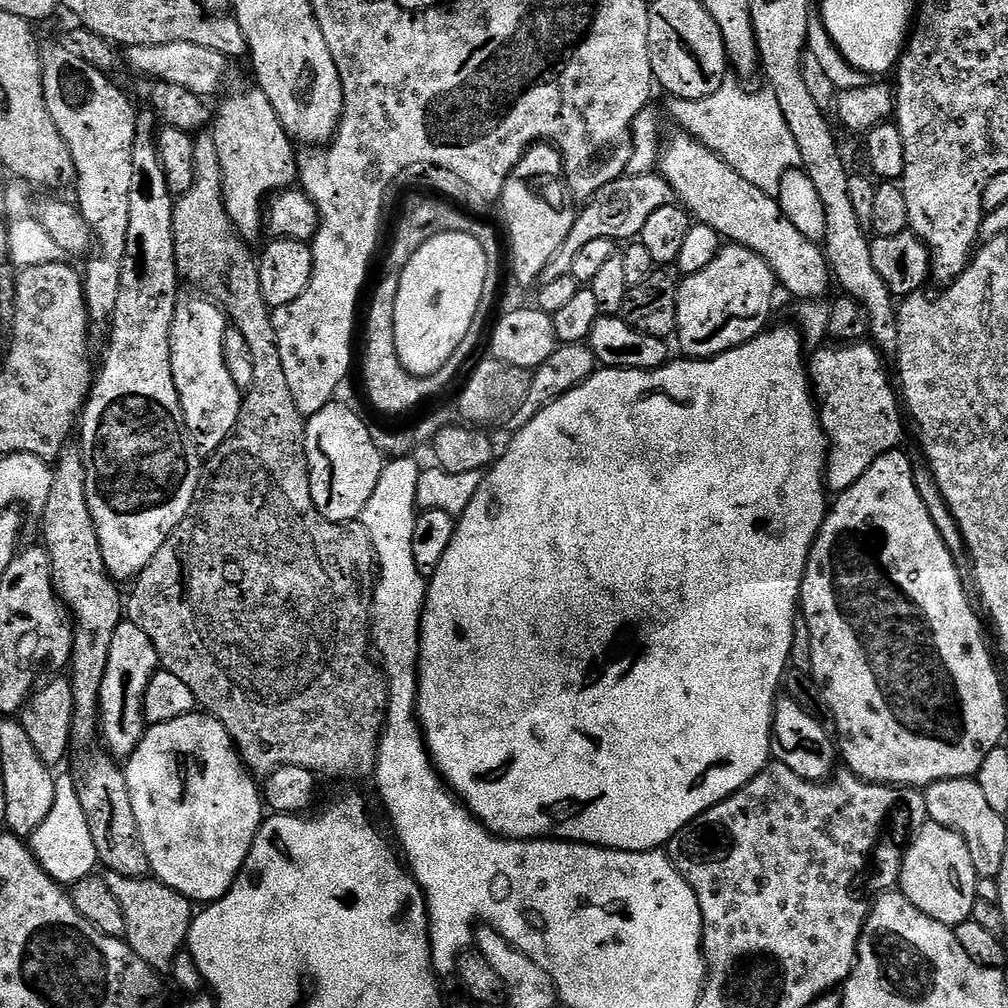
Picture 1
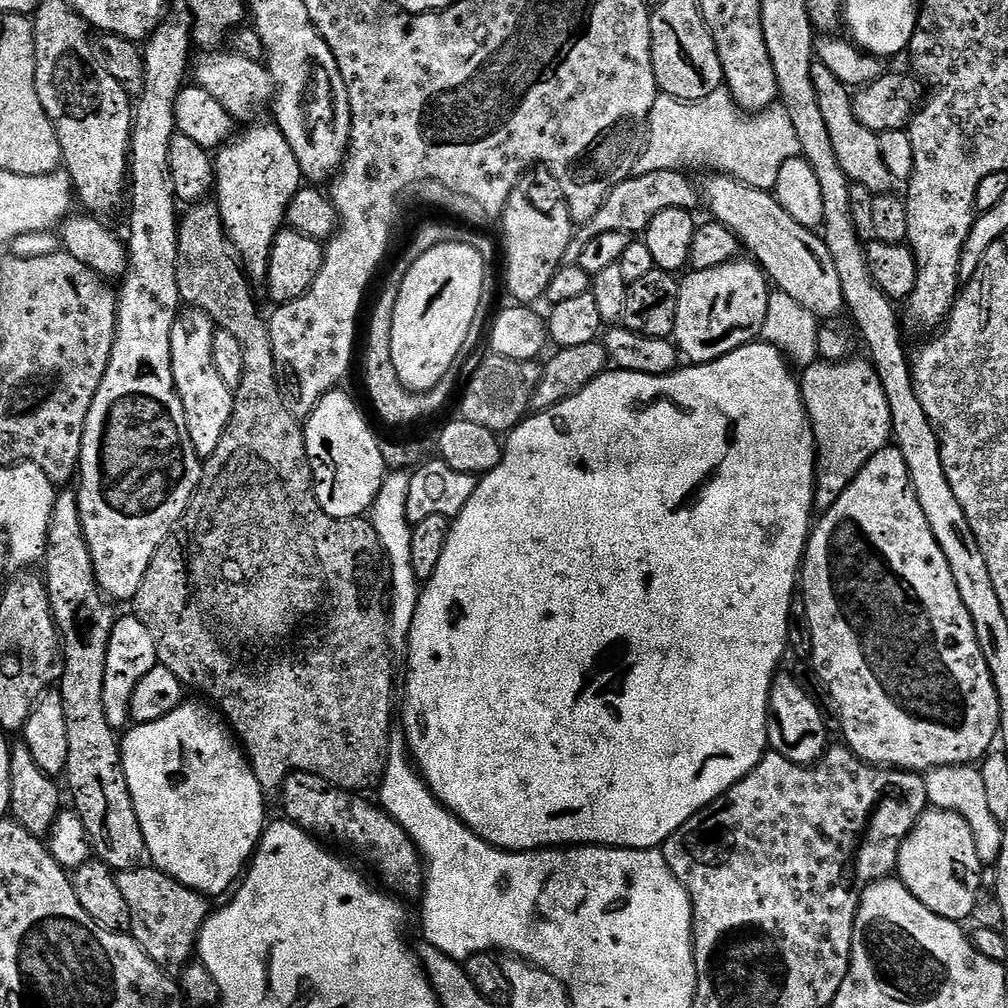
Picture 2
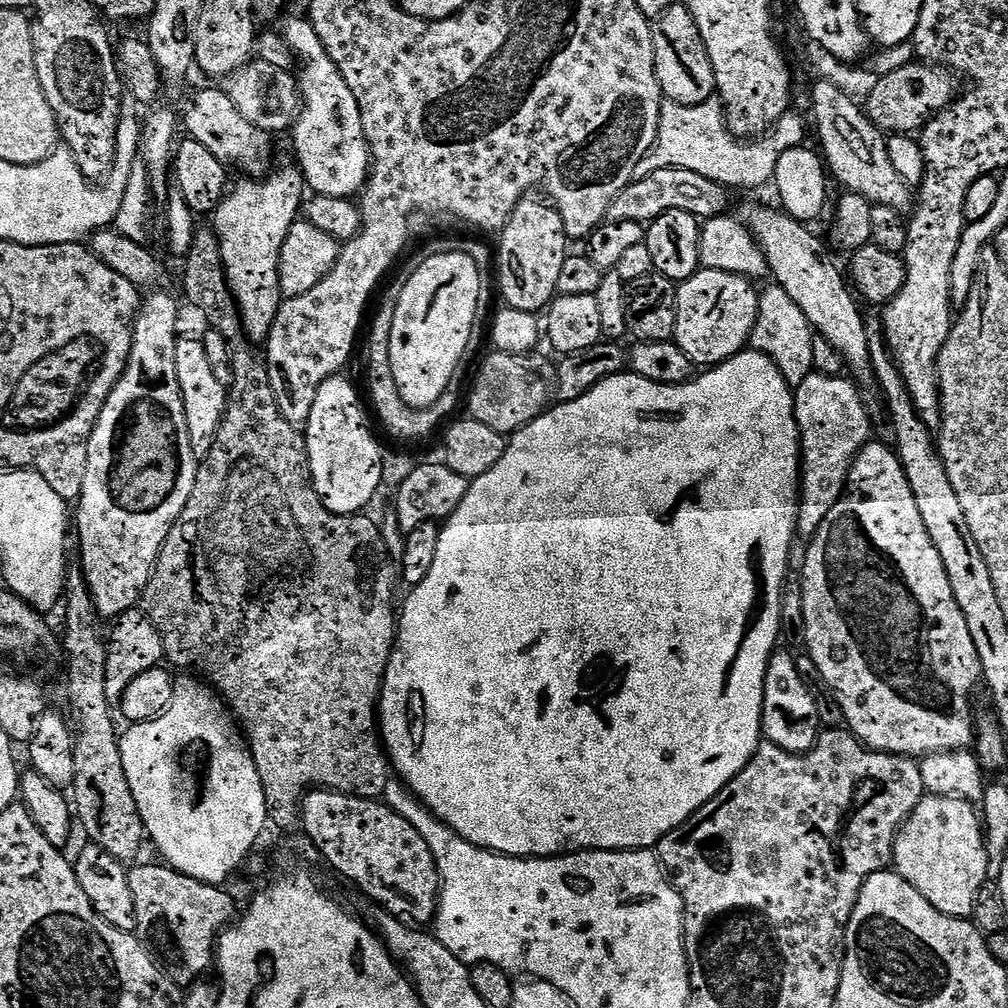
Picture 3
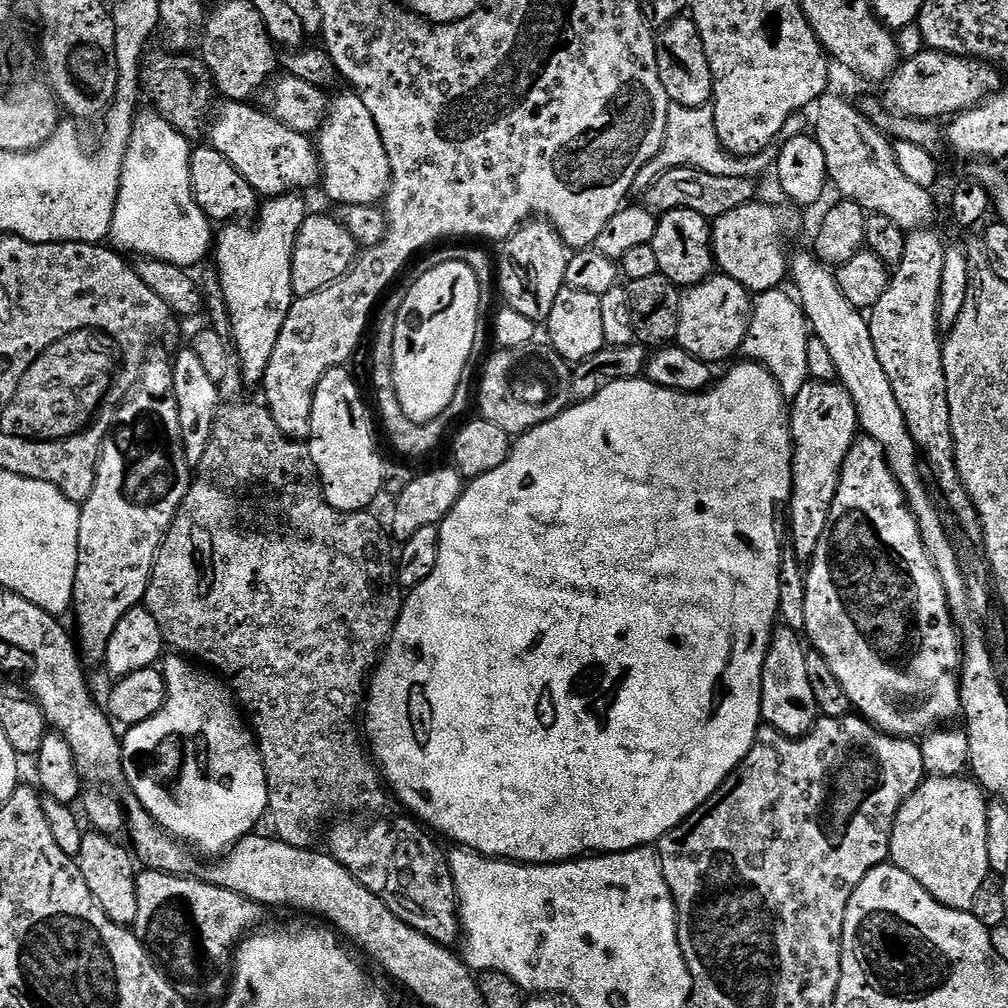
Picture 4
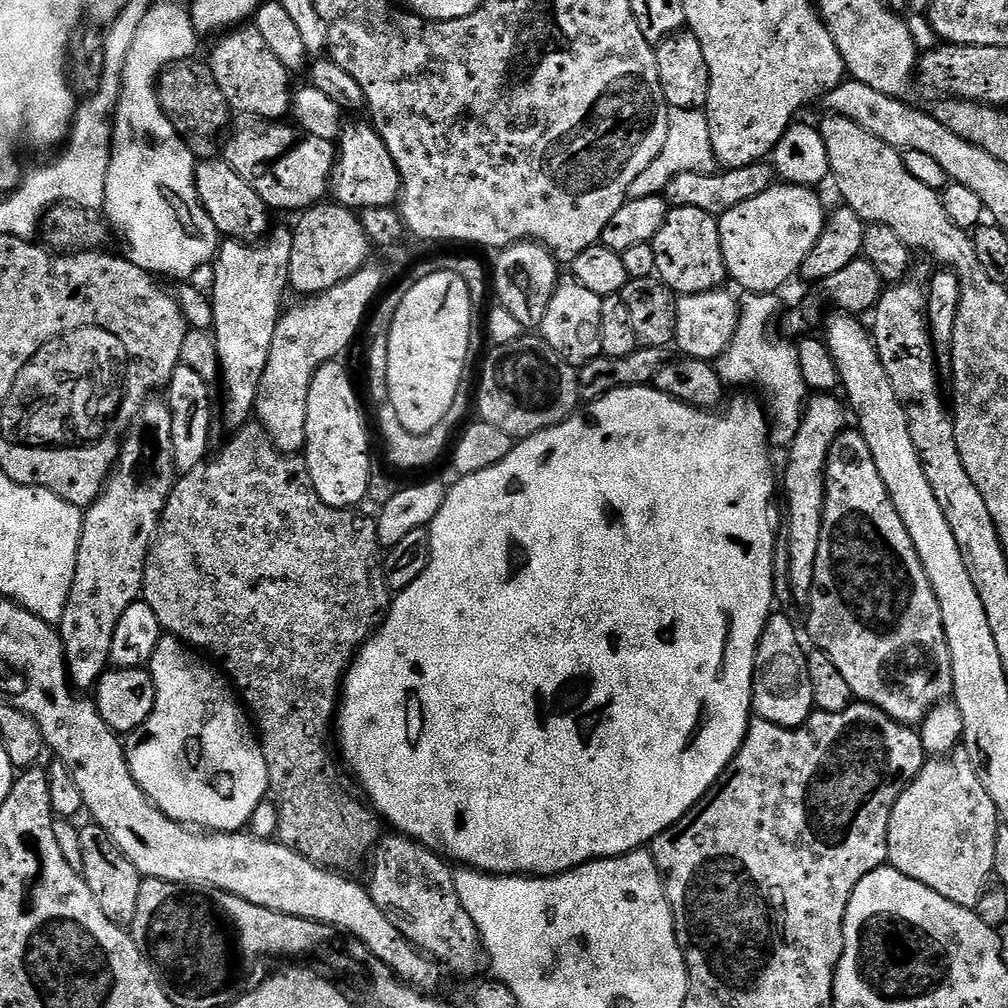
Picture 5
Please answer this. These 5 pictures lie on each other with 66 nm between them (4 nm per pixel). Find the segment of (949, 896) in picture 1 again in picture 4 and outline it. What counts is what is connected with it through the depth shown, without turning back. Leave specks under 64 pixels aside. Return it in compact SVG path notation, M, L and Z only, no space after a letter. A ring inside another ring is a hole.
M929 775L914 794L905 798L904 805L898 810L888 847L891 863L906 870L906 874L917 880L940 904L948 908L971 909L983 880L990 873L987 850L989 803L985 789L967 775Z

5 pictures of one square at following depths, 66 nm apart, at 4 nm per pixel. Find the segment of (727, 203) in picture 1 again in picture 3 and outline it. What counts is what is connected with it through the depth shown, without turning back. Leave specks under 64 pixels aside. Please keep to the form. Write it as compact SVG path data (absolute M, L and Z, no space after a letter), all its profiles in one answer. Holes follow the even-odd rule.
M779 207L776 208L748 208L742 214L744 224L752 229L756 243L768 259L769 273L773 277L776 275L775 283L778 287L786 290L786 294L790 294L790 298L798 302L798 310L806 314L813 329L842 354L847 371L857 381L871 381L872 359L866 334L866 316L860 313L860 308L856 305L857 297L845 273L843 276L839 266L832 261L832 256L828 253L829 245L824 245L808 229L811 227L807 223L796 220Z

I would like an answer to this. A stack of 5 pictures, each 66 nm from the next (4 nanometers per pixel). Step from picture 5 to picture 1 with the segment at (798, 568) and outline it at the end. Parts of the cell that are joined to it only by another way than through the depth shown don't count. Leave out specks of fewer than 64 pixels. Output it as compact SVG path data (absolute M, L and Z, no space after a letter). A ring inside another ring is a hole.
M828 342L811 353L807 370L820 413L820 424L828 436L826 488L829 493L839 494L854 486L854 482L858 482L858 478L862 478L862 474L866 474L866 470L870 470L878 458L882 458L882 454L901 447L900 439L904 436L904 424L900 421L902 400L894 387L893 377L892 380L888 377L888 368L883 359L885 357L880 349L871 342L848 342L843 346Z

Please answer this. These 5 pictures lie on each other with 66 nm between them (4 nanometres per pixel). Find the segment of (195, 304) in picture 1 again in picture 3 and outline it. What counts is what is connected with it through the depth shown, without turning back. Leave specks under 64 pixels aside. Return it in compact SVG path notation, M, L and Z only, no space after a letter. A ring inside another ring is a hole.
M177 339L174 350L174 366L178 366L178 386L182 390L182 402L186 410L186 430L190 430L190 446L194 450L197 461L210 454L210 446L214 446L218 426L228 409L228 388L218 378L214 378L214 370L210 370L210 360L206 358L206 350L199 339Z

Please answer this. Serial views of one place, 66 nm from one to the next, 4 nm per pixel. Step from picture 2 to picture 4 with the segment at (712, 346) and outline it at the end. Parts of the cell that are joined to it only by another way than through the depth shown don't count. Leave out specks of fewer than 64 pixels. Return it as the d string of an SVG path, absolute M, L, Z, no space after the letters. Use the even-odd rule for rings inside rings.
M713 274L701 284L694 284L683 289L680 297L680 313L678 314L678 334L675 343L685 348L707 364L719 365L719 360L731 361L735 352L739 353L744 347L744 340L748 337L748 327L752 317L753 297L747 288L743 288L734 278L723 274Z

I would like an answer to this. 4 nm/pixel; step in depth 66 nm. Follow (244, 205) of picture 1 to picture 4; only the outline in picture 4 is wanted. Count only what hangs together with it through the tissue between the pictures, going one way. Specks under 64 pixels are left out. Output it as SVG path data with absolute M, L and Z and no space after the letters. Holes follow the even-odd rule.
M289 194L265 199L259 205L258 215L251 223L225 223L221 227L224 229L221 232L219 229L214 236L216 276L220 279L218 287L224 296L228 321L232 327L231 343L234 345L234 356L240 365L242 379L248 386L259 385L263 381L266 366L270 362L270 354L274 354L278 334L282 332L282 322L286 322L286 314L290 314L290 306L294 299L292 294L292 248L298 242L298 230L302 230L302 222L310 215L310 208L304 205L304 200L300 196L303 195Z

